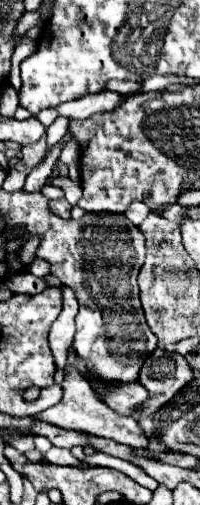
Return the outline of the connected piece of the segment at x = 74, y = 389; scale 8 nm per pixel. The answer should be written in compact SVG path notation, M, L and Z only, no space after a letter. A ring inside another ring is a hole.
M70 348L68 350L68 362L66 362L66 380L62 382L62 388L64 388L64 398L56 404L56 406L52 406L52 408L48 408L48 410L44 410L44 412L40 412L40 414L36 414L34 418L36 420L42 420L42 422L48 422L48 424L54 424L54 426L60 426L60 428L66 428L66 430L76 430L76 432L84 432L84 434L92 434L92 436L102 436L102 438L110 438L110 440L114 440L114 442L120 442L120 444L126 444L126 446L132 446L132 448L146 448L148 444L150 444L150 440L148 440L148 436L144 434L144 430L142 430L142 426L132 418L132 416L122 416L122 414L118 414L118 412L114 412L112 408L108 408L98 396L96 396L96 392L90 388L90 384L86 384L86 380L78 374L78 370L76 370L76 364L74 364L74 348Z

